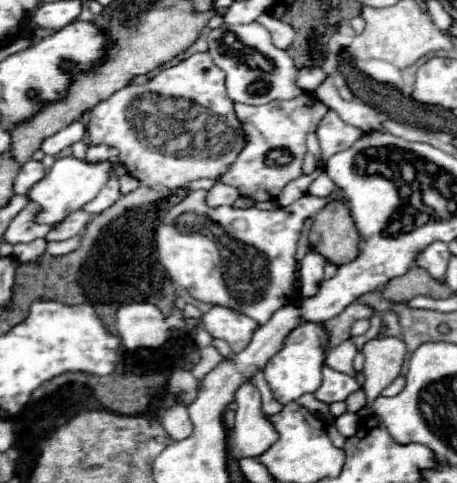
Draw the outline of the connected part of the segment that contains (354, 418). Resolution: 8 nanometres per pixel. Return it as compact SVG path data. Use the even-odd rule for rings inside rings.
M340 415L340 417L336 417L334 425L336 425L336 429L338 429L344 437L350 437L350 435L356 433L358 421L360 421L358 415Z

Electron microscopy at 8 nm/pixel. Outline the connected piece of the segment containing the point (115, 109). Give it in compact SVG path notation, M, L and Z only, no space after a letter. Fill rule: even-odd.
M194 53L178 65L164 69L146 85L130 83L100 101L90 111L88 139L92 145L116 147L126 171L142 185L154 189L172 191L196 179L218 179L246 147L246 133L236 117L234 103L226 95L224 77L210 53ZM180 99L190 103L190 111L176 105ZM162 105L174 105L174 109L162 109Z

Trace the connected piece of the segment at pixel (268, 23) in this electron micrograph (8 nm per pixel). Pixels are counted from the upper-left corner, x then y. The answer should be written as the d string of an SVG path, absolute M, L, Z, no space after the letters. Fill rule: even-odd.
M260 15L256 21L262 23L262 25L272 33L272 41L274 41L274 45L278 45L280 49L286 49L286 47L292 43L292 39L294 39L294 29L292 29L290 25L286 25L286 23L282 23L282 21L274 19L272 15Z

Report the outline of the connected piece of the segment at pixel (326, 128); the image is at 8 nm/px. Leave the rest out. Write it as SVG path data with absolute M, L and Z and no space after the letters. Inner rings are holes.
M326 111L322 121L316 129L320 149L322 149L322 163L326 163L332 155L340 153L342 149L348 149L358 137L362 137L362 129L346 125L336 111Z

